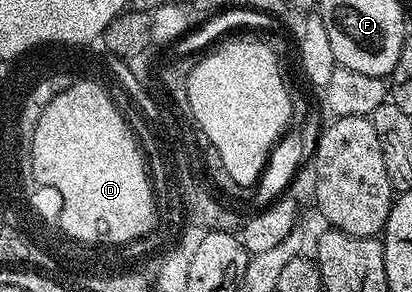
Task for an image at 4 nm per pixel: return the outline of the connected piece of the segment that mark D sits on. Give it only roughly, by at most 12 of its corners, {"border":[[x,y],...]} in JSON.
{"border":[[69,86],[33,130],[65,230],[125,246],[157,205],[110,91]]}

